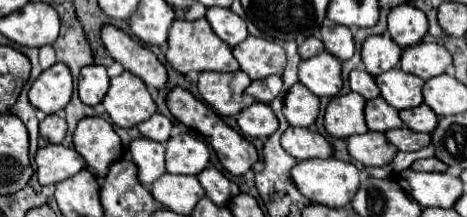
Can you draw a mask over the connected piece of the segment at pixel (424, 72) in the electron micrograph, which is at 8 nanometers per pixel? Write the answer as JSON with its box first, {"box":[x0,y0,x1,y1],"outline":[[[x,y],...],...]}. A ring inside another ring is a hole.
{"box":[401,43,451,79],"outline":[[[417,43],[411,45],[403,51],[401,55],[401,69],[405,73],[417,75],[421,79],[431,79],[441,73],[451,65],[451,55],[449,51],[439,45],[439,43]]]}

